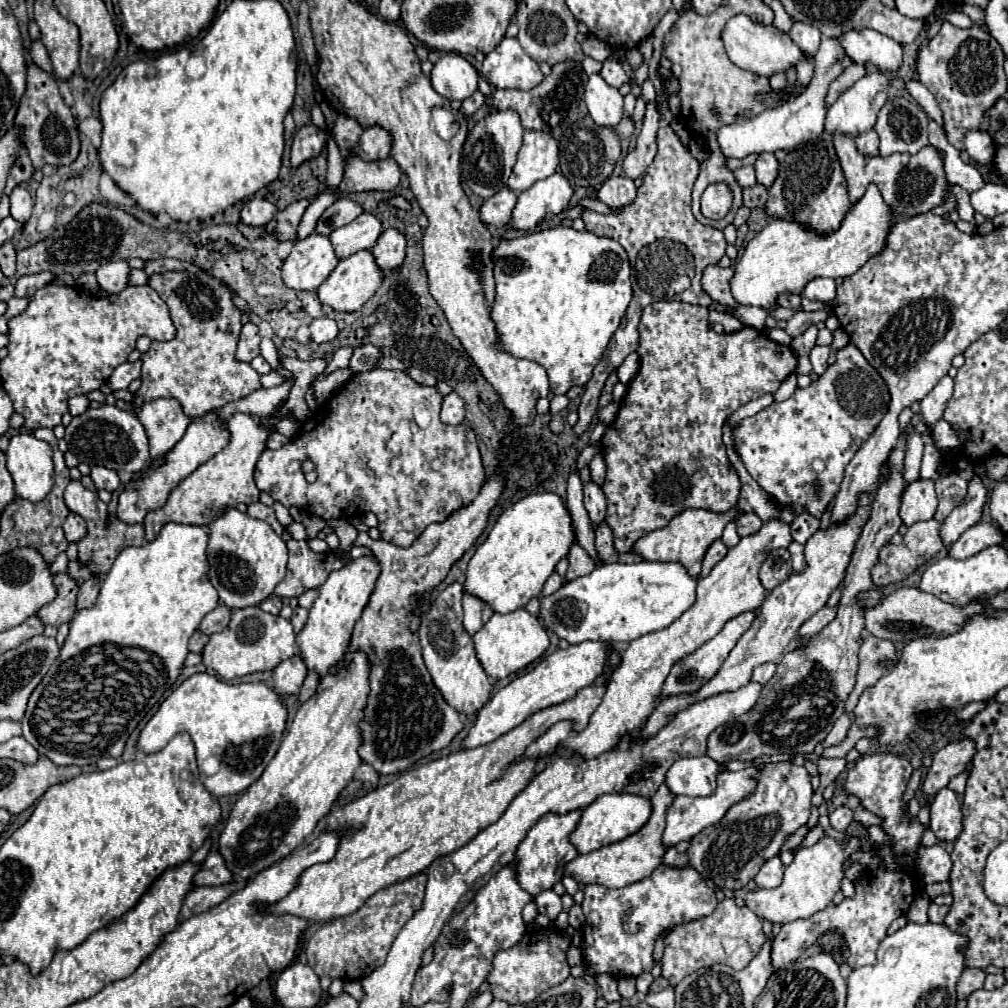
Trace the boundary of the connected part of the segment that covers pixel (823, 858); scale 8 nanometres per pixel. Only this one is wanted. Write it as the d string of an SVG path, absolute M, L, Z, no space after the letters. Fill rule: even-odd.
M822 837L816 845L804 847L796 853L794 861L786 867L784 881L776 889L742 889L738 895L746 901L746 907L750 907L758 917L768 919L772 925L780 923L786 925L796 919L806 919L824 907L832 903L834 893L840 889L840 881L844 877L844 861L850 853L860 849L858 839L846 839L844 847L840 847L832 837Z

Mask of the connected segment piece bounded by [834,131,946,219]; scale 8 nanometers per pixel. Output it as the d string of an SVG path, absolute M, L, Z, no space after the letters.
M834 131L834 147L840 159L840 165L844 169L844 177L848 181L848 193L850 201L858 201L864 195L864 189L868 183L876 183L882 197L896 209L896 213L904 219L914 217L918 213L926 213L936 205L942 205L944 201L944 189L946 189L946 177L944 177L944 161L938 155L938 149L932 145L924 147L920 153L894 153L890 157L866 157L856 149L856 141L848 133Z

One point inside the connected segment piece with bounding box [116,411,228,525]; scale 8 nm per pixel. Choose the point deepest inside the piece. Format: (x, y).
(206, 436)

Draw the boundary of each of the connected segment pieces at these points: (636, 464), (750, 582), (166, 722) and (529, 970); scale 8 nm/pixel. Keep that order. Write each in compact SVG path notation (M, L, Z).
M658 301L658 303L652 303L644 309L642 313L642 319L640 319L640 325L638 325L638 331L640 331L640 347L638 347L638 355L640 355L640 369L636 373L636 377L628 383L628 391L624 395L624 399L620 401L620 409L618 409L618 415L616 419L608 425L602 441L600 441L600 449L602 449L602 455L604 455L604 461L608 465L606 469L606 481L602 485L604 489L604 495L606 495L606 501L608 501L608 511L606 511L606 523L610 525L610 529L614 531L614 549L618 553L628 553L632 551L634 543L658 529L658 527L664 527L676 513L684 511L684 509L690 509L690 507L700 507L700 509L710 509L710 511L716 511L716 513L722 513L722 511L728 511L730 507L736 505L736 499L738 499L738 475L734 471L734 467L730 465L728 461L728 455L726 455L726 449L724 449L724 443L722 443L722 427L726 423L726 419L738 409L742 407L744 403L752 401L752 399L758 399L766 393L776 393L776 389L780 387L780 383L794 373L796 365L798 365L798 359L796 359L796 353L788 347L788 345L780 345L780 343L774 343L772 339L766 337L766 333L758 331L758 329L752 329L752 327L744 327L740 331L734 331L734 333L722 333L718 335L712 327L710 327L710 321L708 321L708 307L702 307L702 305L690 305L690 303L684 303L684 301Z
M770 519L766 521L758 533L742 537L740 543L732 549L728 549L726 557L710 571L708 577L702 577L698 581L698 597L692 609L682 613L680 619L676 619L670 627L660 629L656 633L648 633L644 637L638 637L632 641L620 657L620 665L610 673L606 693L602 697L602 703L598 709L592 713L590 723L584 731L576 733L572 731L572 725L566 721L560 721L552 725L542 737L538 737L528 749L526 755L530 757L542 757L550 759L552 751L562 745L564 749L572 749L580 753L582 757L596 757L616 745L620 735L632 733L634 729L640 729L650 713L654 711L654 701L660 695L660 687L670 673L672 665L686 657L688 653L696 651L704 641L712 639L714 635L720 633L724 623L740 613L746 611L756 611L764 597L766 589L758 577L762 563L766 561L768 553L780 547L788 547L792 543L790 535L790 525L780 521L780 519Z
M196 673L174 689L140 733L138 749L156 753L176 735L188 733L196 745L200 780L216 795L246 791L264 773L286 733L288 709L280 695L264 681L228 685L214 675Z
M528 927L524 937L510 949L500 949L492 959L492 971L486 977L494 999L506 1001L508 1005L522 1005L534 1001L540 993L564 983L570 977L570 965L566 951L570 937L566 931L550 927Z

